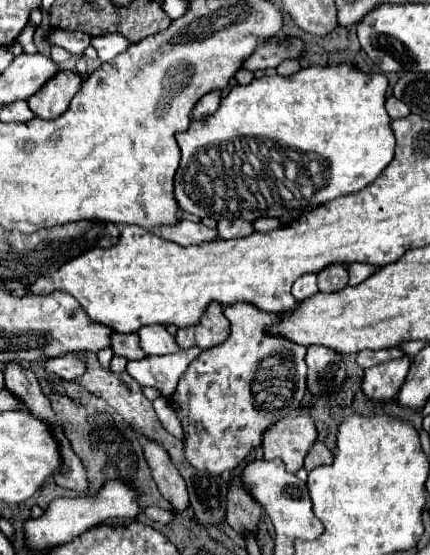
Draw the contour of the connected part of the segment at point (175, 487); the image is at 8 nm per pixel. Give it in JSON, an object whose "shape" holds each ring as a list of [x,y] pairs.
{"shape":[[[150,441],[144,443],[144,457],[152,469],[152,477],[162,493],[162,497],[166,501],[170,501],[170,505],[178,511],[184,511],[188,507],[188,491],[186,491],[186,483],[182,479],[182,475],[178,473],[178,469],[174,469],[174,463],[170,459],[170,455],[166,453],[166,449],[156,443]]]}

